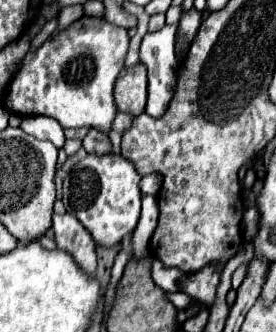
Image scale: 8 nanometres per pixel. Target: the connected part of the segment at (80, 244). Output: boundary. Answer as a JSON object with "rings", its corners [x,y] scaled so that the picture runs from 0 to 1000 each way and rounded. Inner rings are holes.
{"rings":[[[192,645],[192,699],[207,747],[250,753],[264,777],[308,807],[308,819],[344,819],[351,777],[344,777],[344,729],[337,711],[301,687],[301,675],[257,645]]]}

